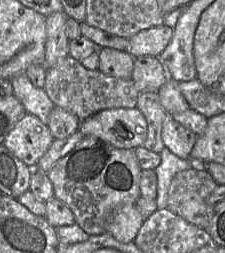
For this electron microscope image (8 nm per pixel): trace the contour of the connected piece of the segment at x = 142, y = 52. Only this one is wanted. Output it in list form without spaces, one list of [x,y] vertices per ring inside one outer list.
[[[165,24],[150,27],[129,38],[129,53],[134,57],[159,56],[173,37],[173,28]]]

